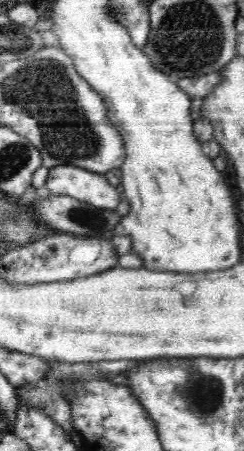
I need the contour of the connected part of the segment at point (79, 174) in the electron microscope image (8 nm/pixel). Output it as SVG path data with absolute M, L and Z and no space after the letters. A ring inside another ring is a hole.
M74 165L53 166L45 185L51 194L72 196L99 209L115 209L124 195L103 174Z

